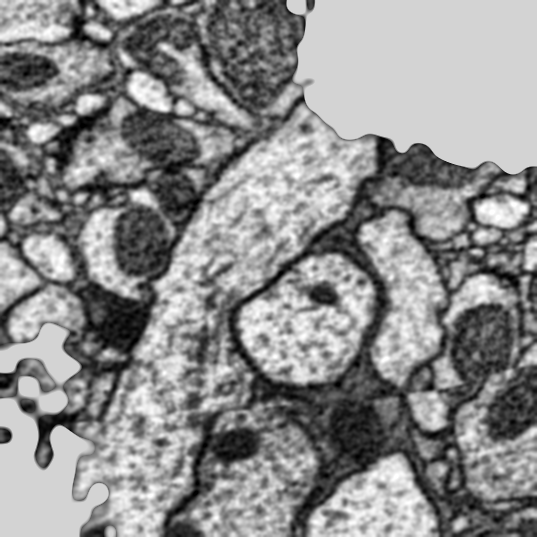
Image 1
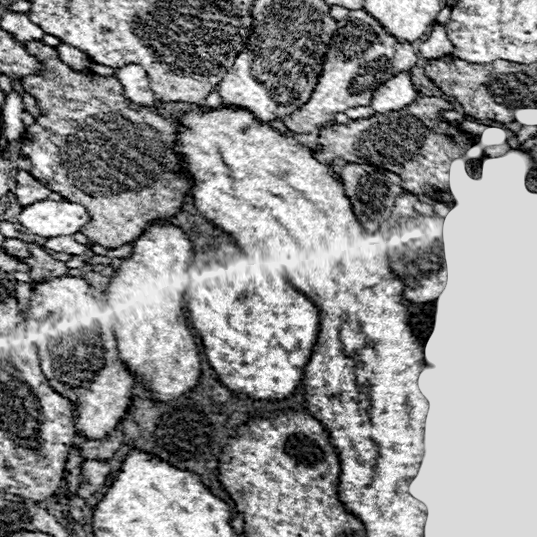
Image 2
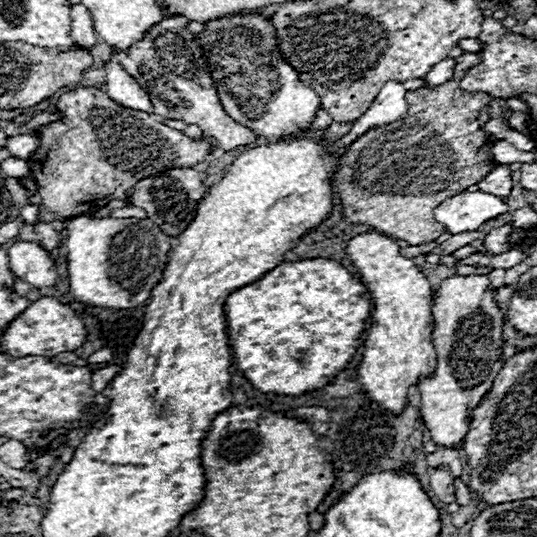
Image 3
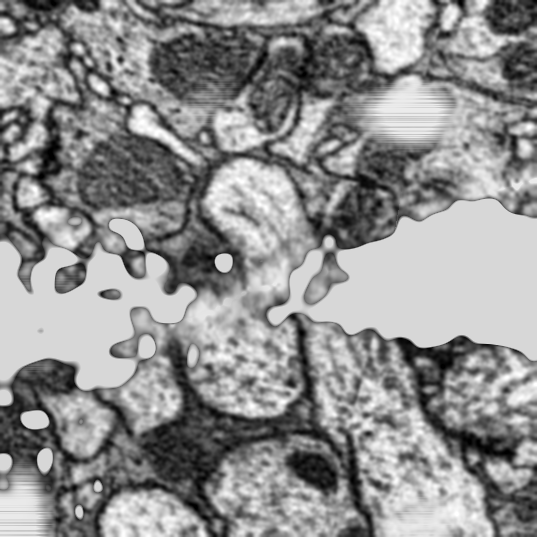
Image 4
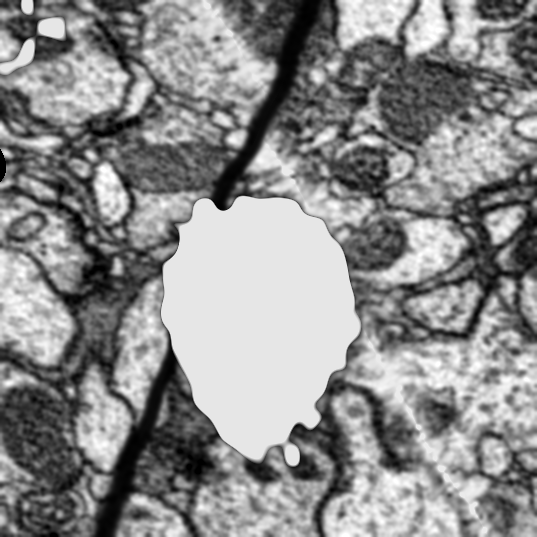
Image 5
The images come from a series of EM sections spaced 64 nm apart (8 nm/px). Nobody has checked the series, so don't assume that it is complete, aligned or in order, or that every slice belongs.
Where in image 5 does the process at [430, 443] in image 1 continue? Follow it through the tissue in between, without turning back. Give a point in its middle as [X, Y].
[102, 486]

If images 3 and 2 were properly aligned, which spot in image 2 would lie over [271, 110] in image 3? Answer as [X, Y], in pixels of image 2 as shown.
[263, 99]

